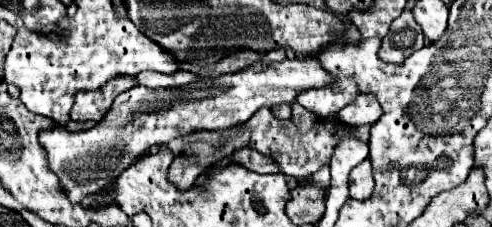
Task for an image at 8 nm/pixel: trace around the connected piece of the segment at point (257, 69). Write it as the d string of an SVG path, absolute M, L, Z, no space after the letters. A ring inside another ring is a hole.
M306 56L306 58L282 60L282 62L270 62L270 64L256 62L256 64L246 66L234 74L200 78L200 80L186 84L186 86L180 86L180 88L152 90L148 86L136 86L136 88L120 94L112 102L112 106L108 108L104 118L100 122L96 122L90 130L68 132L64 126L48 128L48 130L40 132L40 146L46 150L48 166L60 178L60 186L68 192L68 200L72 200L72 204L80 204L84 196L104 190L104 186L108 182L114 182L116 176L120 176L122 170L126 170L132 164L132 160L140 158L142 154L146 154L150 150L166 146L166 144L170 144L178 138L184 138L188 134L194 134L194 132L226 130L226 128L244 124L262 106L272 108L274 104L282 104L282 102L292 104L300 92L310 90L310 88L320 88L320 86L326 86L330 82L332 82L332 76L320 68L320 62L314 56Z

